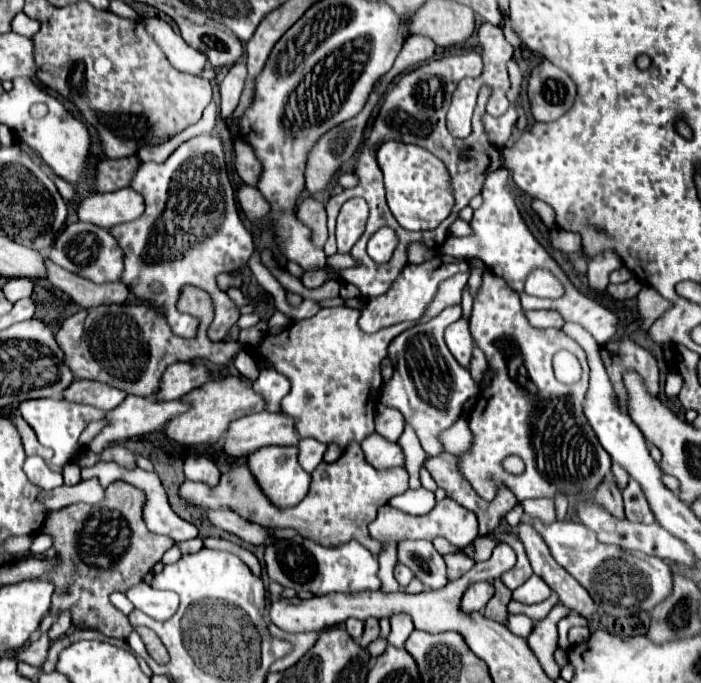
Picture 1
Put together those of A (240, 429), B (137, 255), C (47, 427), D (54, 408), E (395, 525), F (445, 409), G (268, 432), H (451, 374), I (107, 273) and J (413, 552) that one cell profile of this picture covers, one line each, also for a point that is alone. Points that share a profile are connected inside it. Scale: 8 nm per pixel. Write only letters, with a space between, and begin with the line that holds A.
A G
B
C D
E
F H
I
J

